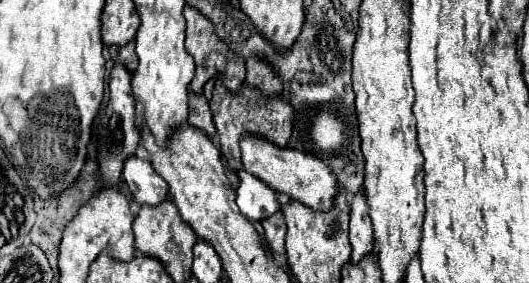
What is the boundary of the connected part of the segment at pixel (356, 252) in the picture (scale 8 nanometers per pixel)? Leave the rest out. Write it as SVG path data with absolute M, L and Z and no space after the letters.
M362 191L354 195L352 211L350 211L350 245L352 245L352 257L350 263L360 263L368 253L374 251L374 237L368 217L366 199L362 197Z

